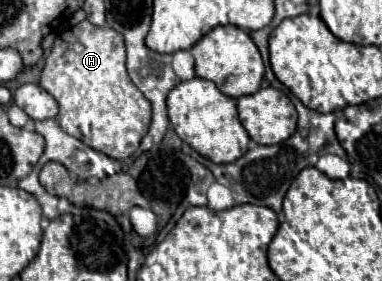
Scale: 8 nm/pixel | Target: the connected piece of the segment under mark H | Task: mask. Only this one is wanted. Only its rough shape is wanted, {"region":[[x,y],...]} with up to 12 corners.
{"region":[[89,20],[61,32],[41,88],[59,126],[129,158],[151,104],[123,36]]}

